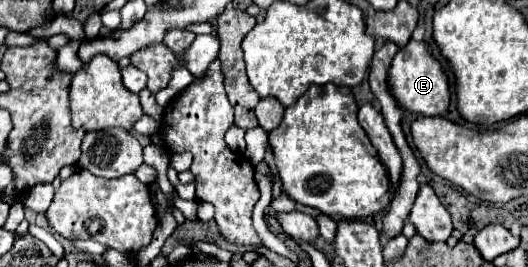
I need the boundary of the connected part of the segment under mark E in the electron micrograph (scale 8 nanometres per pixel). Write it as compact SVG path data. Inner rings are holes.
M413 39L403 49L397 51L389 67L389 91L393 93L399 107L417 115L441 115L447 111L451 101L449 83L439 61L427 51L425 41L413 41Z

